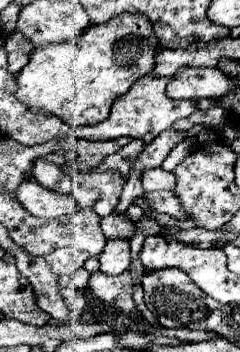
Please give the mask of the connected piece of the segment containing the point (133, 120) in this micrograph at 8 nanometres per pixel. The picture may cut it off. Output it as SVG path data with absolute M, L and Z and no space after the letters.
M143 76L139 78L139 82L135 82L131 86L131 90L117 98L109 118L103 124L95 124L95 126L79 126L71 132L71 144L77 138L87 138L87 140L115 140L121 136L131 136L131 138L141 138L147 144L153 142L153 138L157 134L161 134L163 130L171 128L171 124L175 124L177 120L183 120L187 116L191 116L197 110L197 102L193 100L171 100L165 94L165 88L169 84L169 78L161 78L161 76Z

